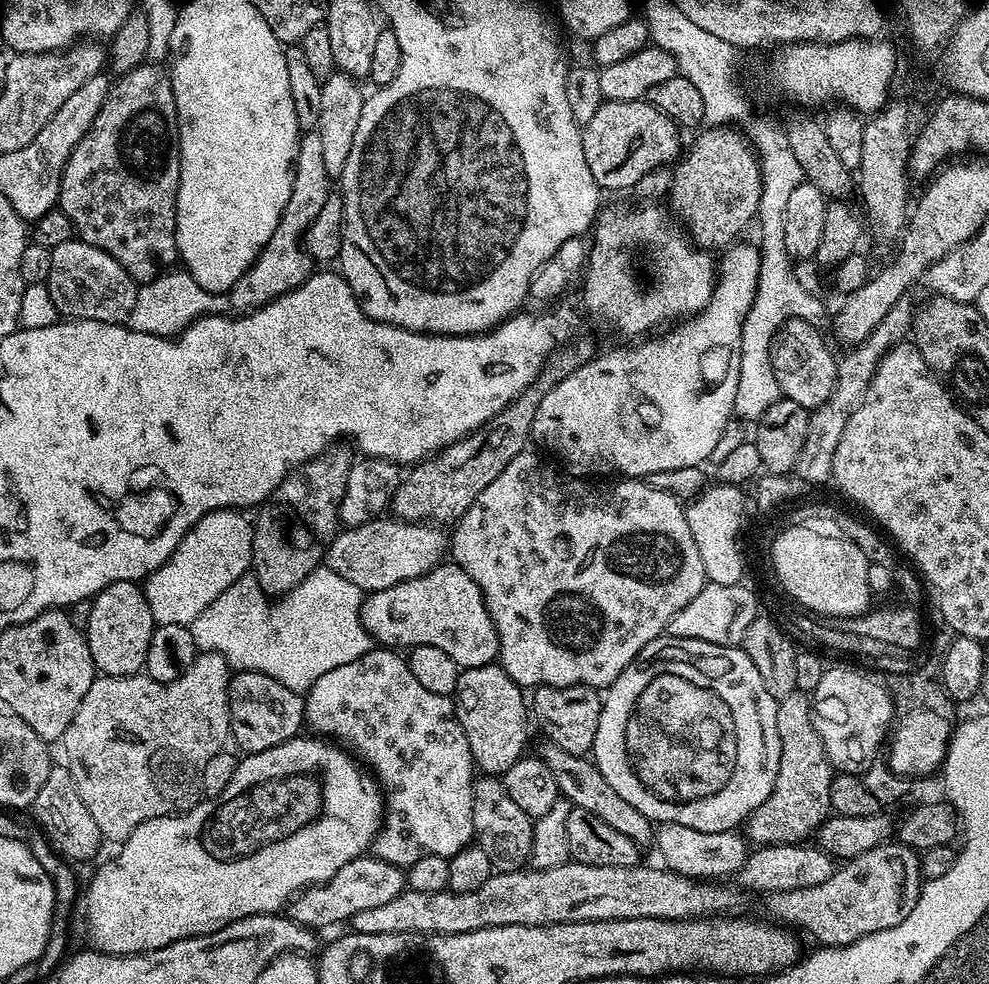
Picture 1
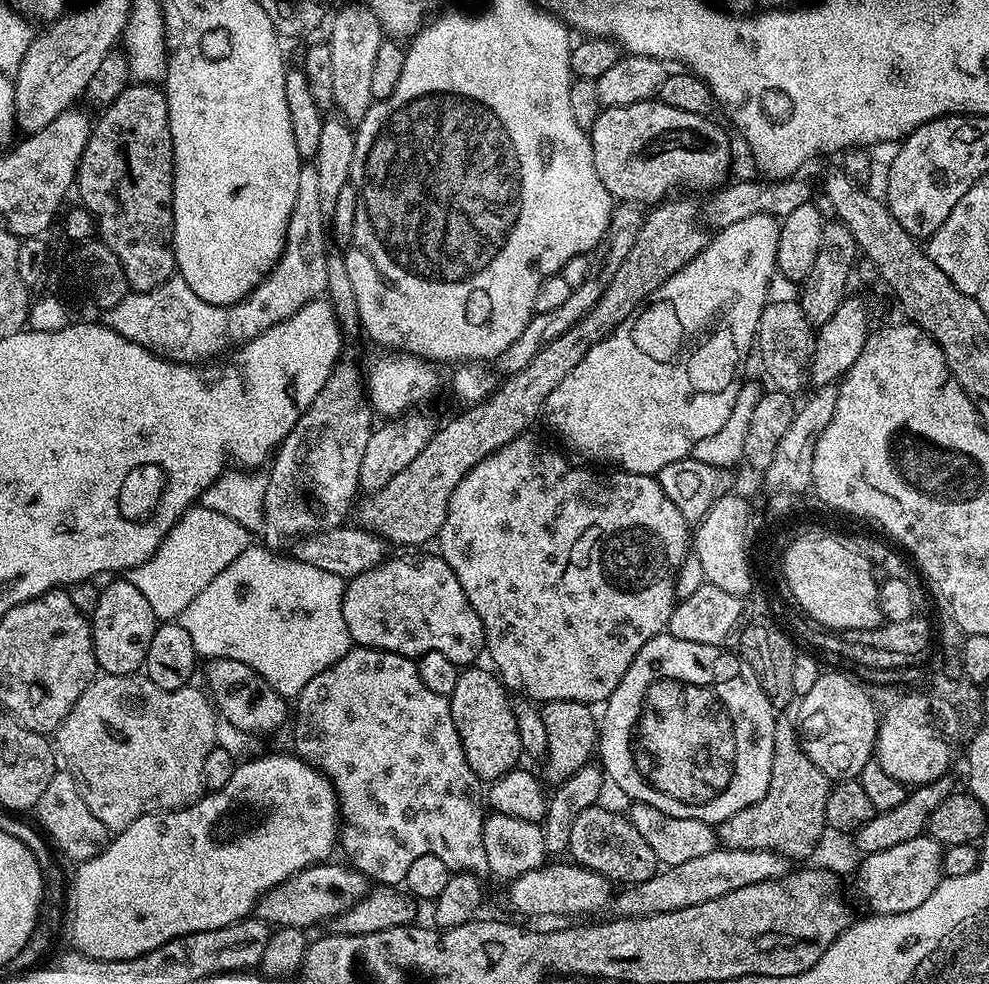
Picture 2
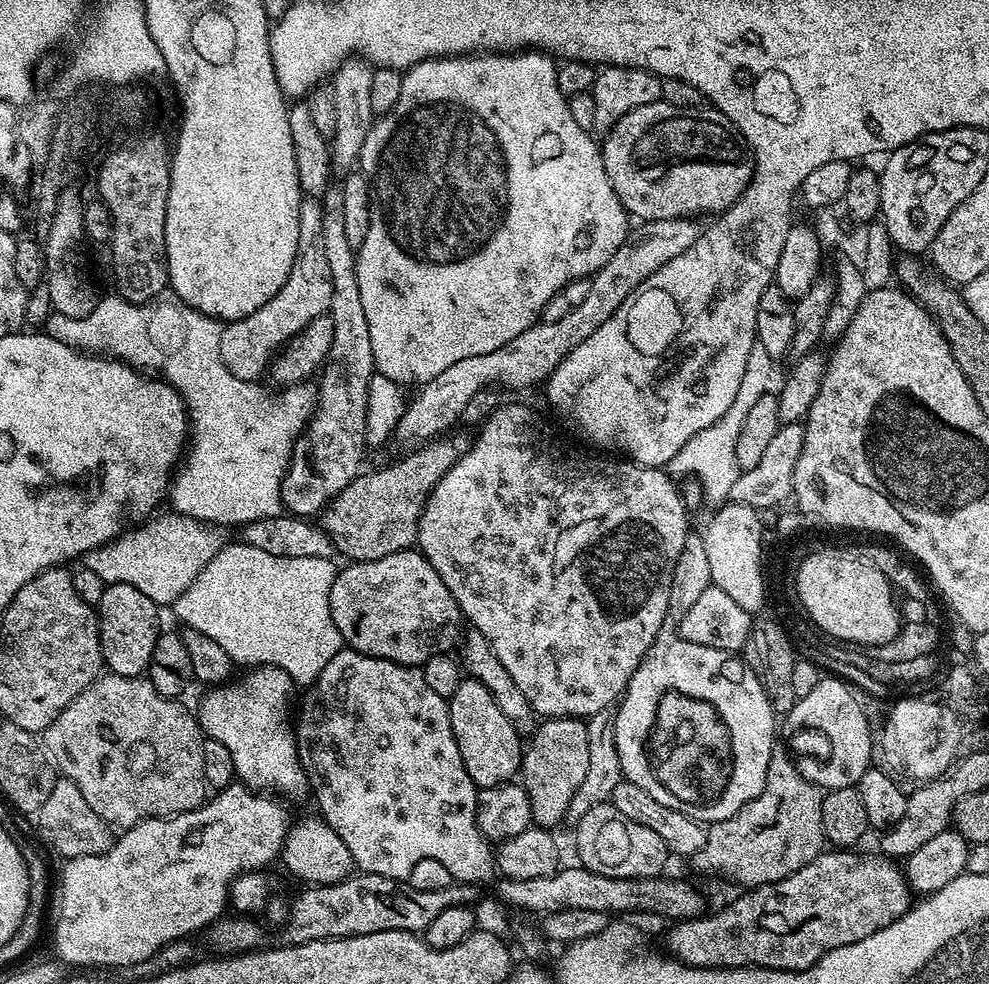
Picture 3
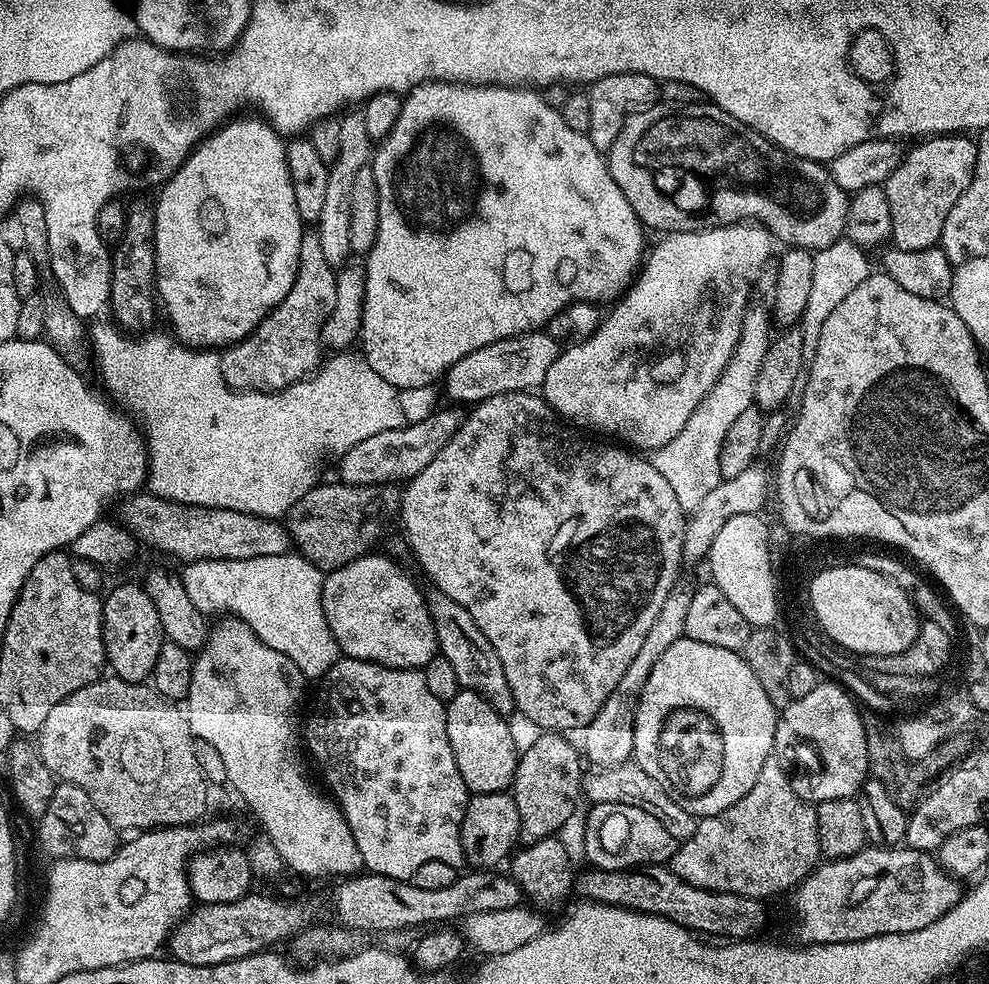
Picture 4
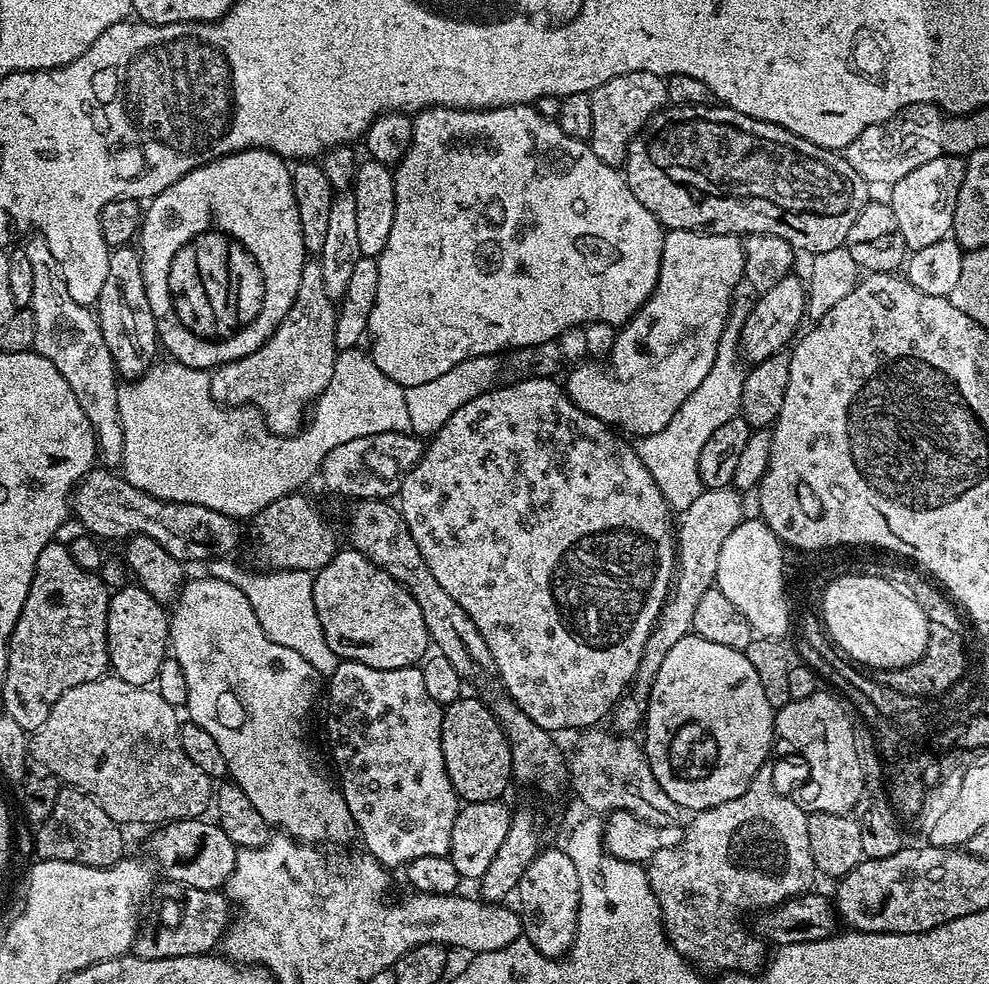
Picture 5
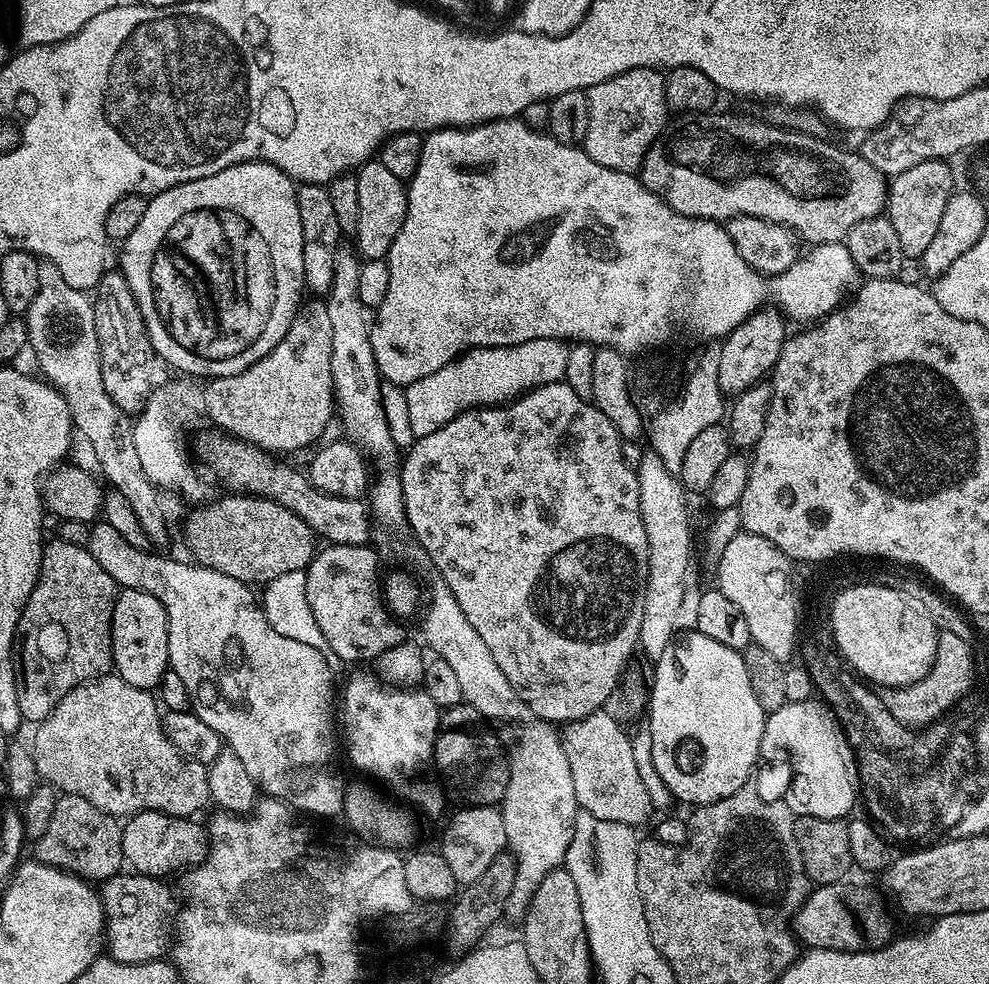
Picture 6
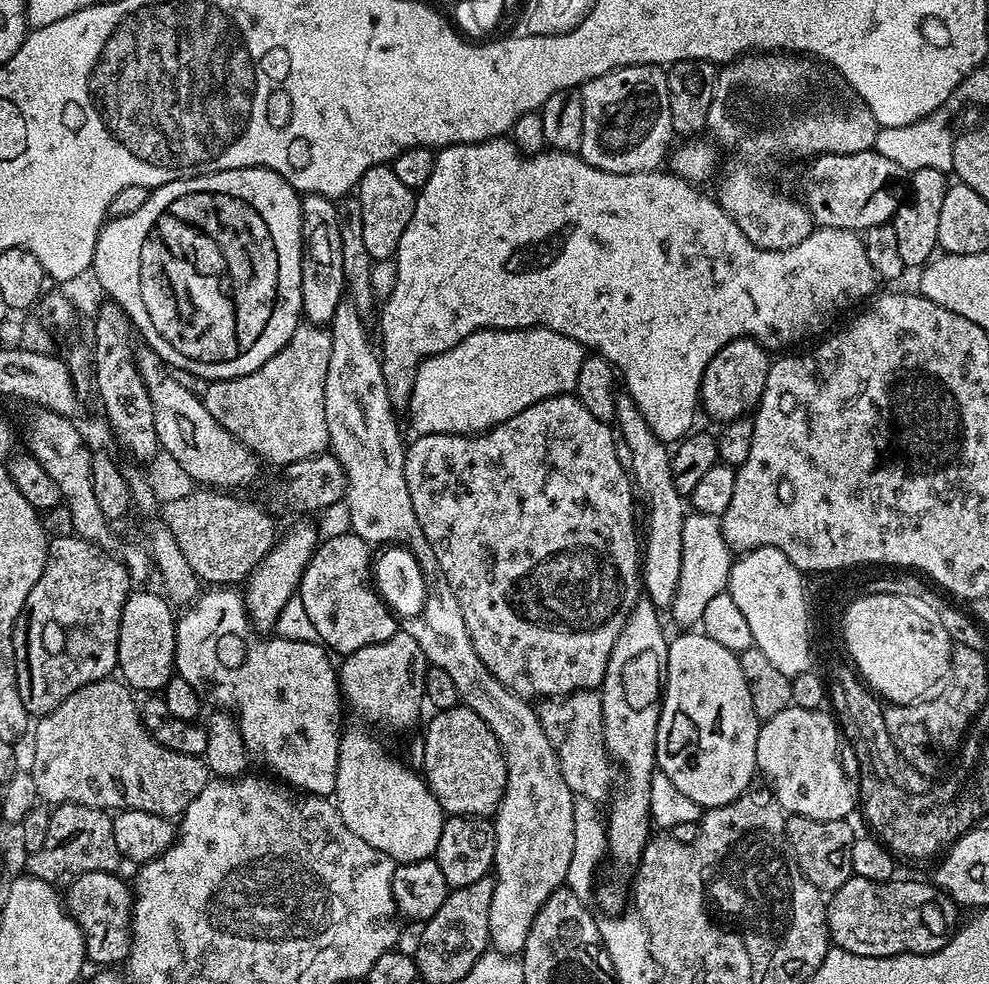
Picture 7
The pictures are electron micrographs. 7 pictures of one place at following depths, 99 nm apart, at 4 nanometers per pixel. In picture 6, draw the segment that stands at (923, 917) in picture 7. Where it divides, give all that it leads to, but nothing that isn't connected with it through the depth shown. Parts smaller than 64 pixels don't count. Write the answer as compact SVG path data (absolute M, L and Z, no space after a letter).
M848 883L813 887L796 915L792 917L792 933L805 949L871 952L874 948L885 948L892 943L892 916L888 913L889 905L885 897L872 888L855 888Z

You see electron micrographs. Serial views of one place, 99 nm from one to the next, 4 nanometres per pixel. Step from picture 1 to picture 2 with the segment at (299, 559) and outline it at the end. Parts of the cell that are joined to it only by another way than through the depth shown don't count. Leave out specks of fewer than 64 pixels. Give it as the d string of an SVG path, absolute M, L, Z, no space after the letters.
M347 358L333 364L326 384L271 457L272 469L266 472L264 485L262 529L268 548L280 550L287 540L313 535L321 526L338 528L347 521L344 519L353 511L360 492L358 470L374 427L372 416L362 368Z

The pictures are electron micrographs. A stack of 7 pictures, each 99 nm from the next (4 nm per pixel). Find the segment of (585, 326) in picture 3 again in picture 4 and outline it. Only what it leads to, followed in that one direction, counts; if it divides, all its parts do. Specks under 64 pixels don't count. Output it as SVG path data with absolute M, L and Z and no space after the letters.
M548 331L523 332L521 336L490 342L490 346L482 346L482 350L466 354L466 358L458 358L458 362L454 362L454 366L444 373L442 385L448 391L448 400L461 406L481 404L486 398L494 398L494 394L530 392L543 385L546 370L554 366L561 351L561 341L552 337Z

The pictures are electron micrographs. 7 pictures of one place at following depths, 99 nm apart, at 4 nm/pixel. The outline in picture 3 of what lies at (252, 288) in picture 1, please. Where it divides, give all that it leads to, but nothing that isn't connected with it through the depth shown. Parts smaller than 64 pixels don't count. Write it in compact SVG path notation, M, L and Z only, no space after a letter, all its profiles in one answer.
M304 198L298 210L298 250L294 266L290 266L290 278L254 314L244 320L230 320L221 327L220 349L222 362L234 378L253 382L269 371L274 357L287 345L289 340L299 336L314 318L325 315L330 306L332 287L330 286L330 266L326 263L326 249L322 242L322 203L316 198Z

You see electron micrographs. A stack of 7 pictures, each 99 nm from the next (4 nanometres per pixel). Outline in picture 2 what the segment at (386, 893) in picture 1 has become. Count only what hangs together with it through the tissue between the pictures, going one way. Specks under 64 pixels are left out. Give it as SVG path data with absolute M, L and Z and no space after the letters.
M332 863L309 864L298 874L266 890L266 894L262 894L256 902L255 919L276 928L299 928L301 930L309 930L308 928L322 923L323 920L325 922L335 920L338 914L354 906L354 902L361 900L370 891L370 881L367 876L363 876L361 872L357 872L347 863Z

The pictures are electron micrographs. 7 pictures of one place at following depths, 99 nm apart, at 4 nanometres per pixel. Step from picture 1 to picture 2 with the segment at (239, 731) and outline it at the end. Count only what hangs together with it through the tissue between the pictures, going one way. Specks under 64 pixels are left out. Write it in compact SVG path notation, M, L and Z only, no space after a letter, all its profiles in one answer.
M218 658L217 660L208 660L204 676L208 679L207 691L210 693L210 699L219 715L232 728L237 728L240 732L276 732L280 727L287 725L290 720L290 704L285 697L278 694L278 690L274 690L274 686L270 686L270 682L266 682L266 678L262 678L262 674L258 674L254 670L250 670L250 666L246 666L246 662L234 662L230 658Z

